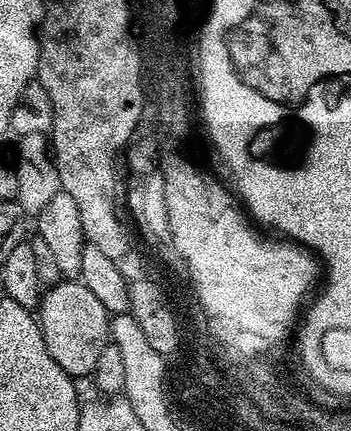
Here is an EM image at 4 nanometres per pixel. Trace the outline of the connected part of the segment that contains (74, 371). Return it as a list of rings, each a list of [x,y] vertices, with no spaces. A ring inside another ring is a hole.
[[[61,281],[53,283],[43,292],[38,308],[38,322],[42,329],[42,337],[46,341],[46,349],[50,349],[50,357],[62,365],[67,375],[73,377],[91,376],[94,365],[98,365],[98,357],[102,349],[110,341],[110,313],[90,289],[79,281]]]

